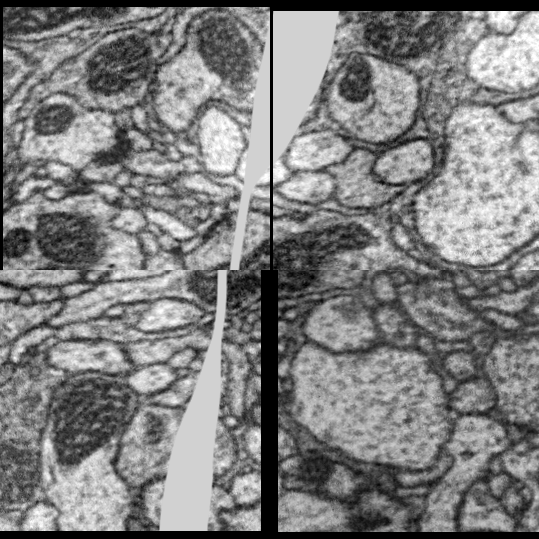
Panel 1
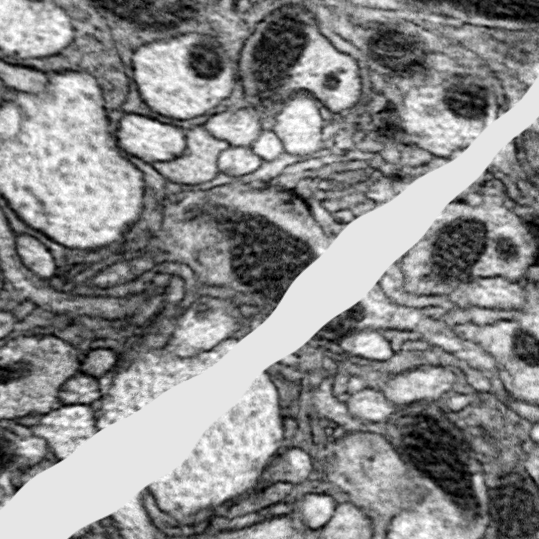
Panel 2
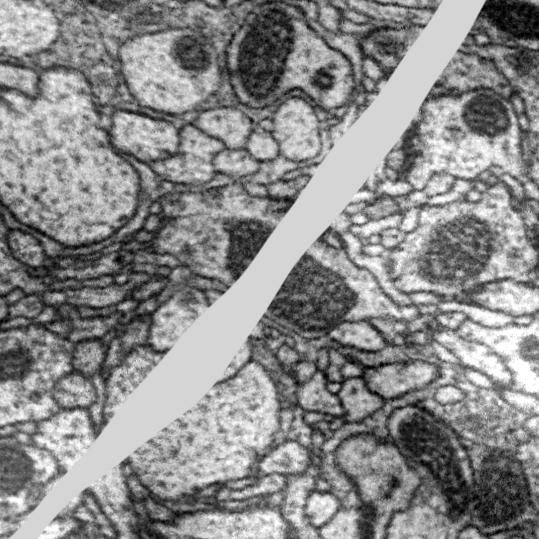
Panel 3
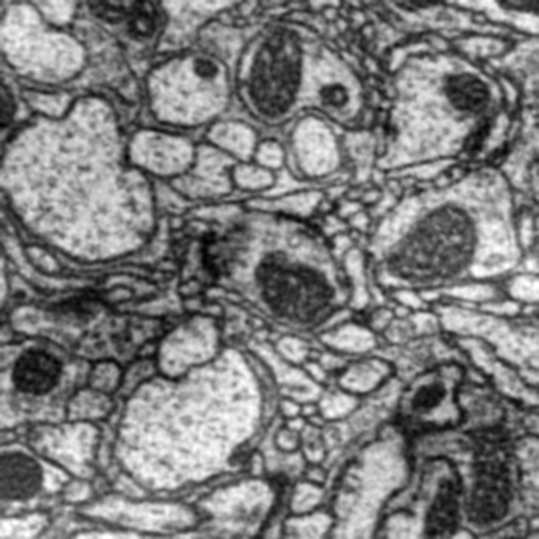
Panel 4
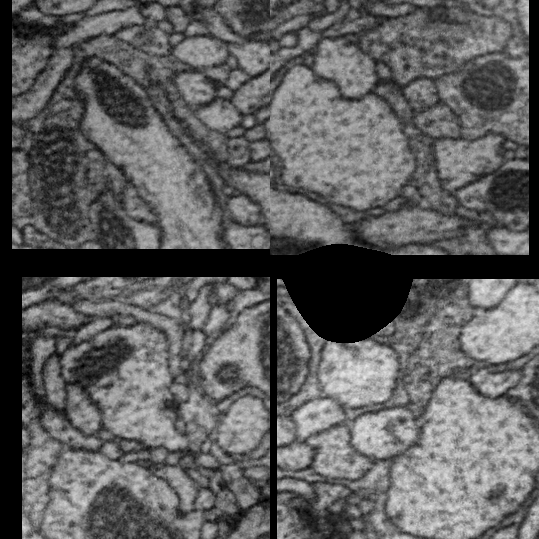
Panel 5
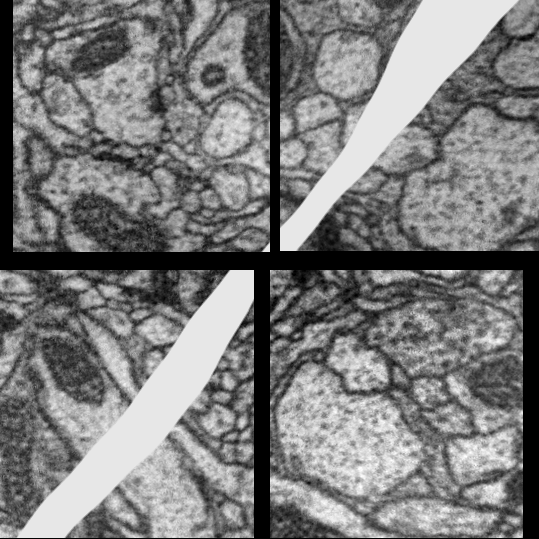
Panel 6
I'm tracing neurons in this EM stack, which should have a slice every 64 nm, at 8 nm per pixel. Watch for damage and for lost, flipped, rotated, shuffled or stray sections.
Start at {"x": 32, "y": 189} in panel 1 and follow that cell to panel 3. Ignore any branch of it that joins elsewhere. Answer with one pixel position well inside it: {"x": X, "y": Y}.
{"x": 459, "y": 190}

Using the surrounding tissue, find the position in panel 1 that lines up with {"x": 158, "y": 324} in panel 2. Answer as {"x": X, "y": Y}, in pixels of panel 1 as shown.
{"x": 400, "y": 323}

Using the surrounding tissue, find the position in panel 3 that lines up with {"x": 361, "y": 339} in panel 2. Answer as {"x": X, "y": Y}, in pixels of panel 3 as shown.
{"x": 351, "y": 326}

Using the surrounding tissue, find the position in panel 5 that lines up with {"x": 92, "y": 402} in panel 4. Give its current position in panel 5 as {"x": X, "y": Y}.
{"x": 435, "y": 118}

